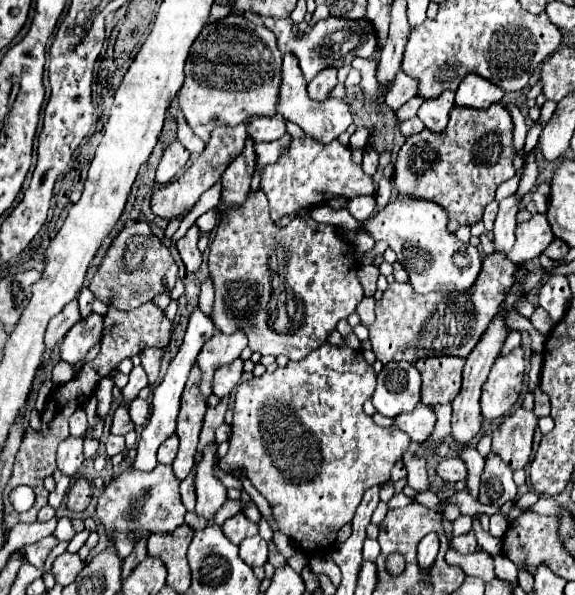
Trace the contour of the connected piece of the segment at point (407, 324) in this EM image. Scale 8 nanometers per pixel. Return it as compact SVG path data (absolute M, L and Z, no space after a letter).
M492 253L482 261L482 273L478 277L478 285L474 285L472 293L476 295L442 295L428 293L418 295L410 289L410 283L392 283L384 297L376 303L376 321L370 325L370 343L378 361L384 365L390 361L408 361L416 363L422 357L438 357L438 355L458 355L468 357L470 349L478 343L478 337L486 331L486 325L498 313L506 289L512 285L512 275L516 273L516 265Z

